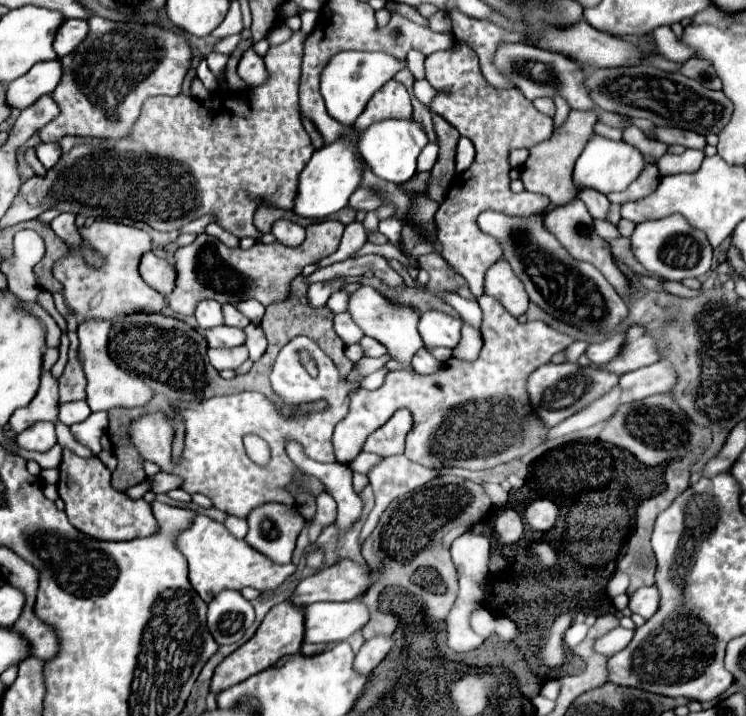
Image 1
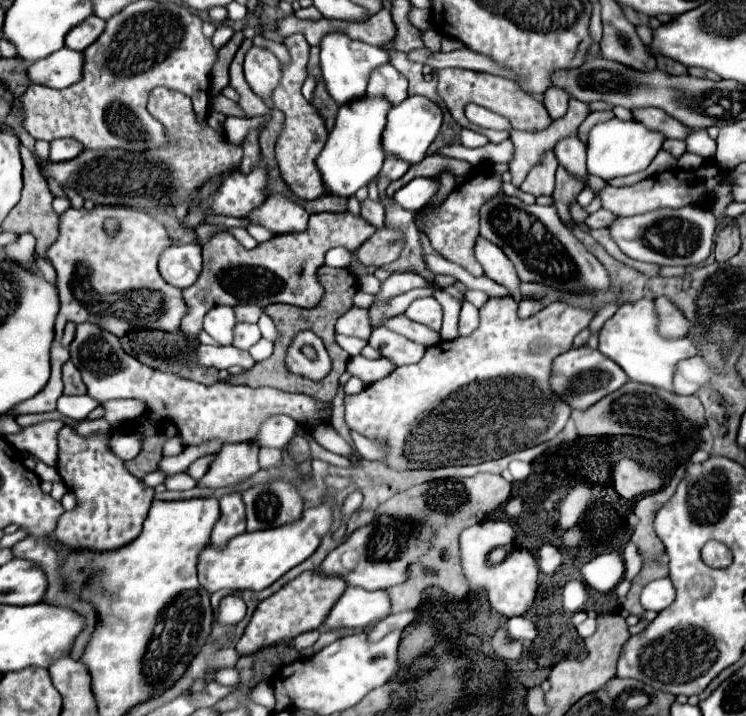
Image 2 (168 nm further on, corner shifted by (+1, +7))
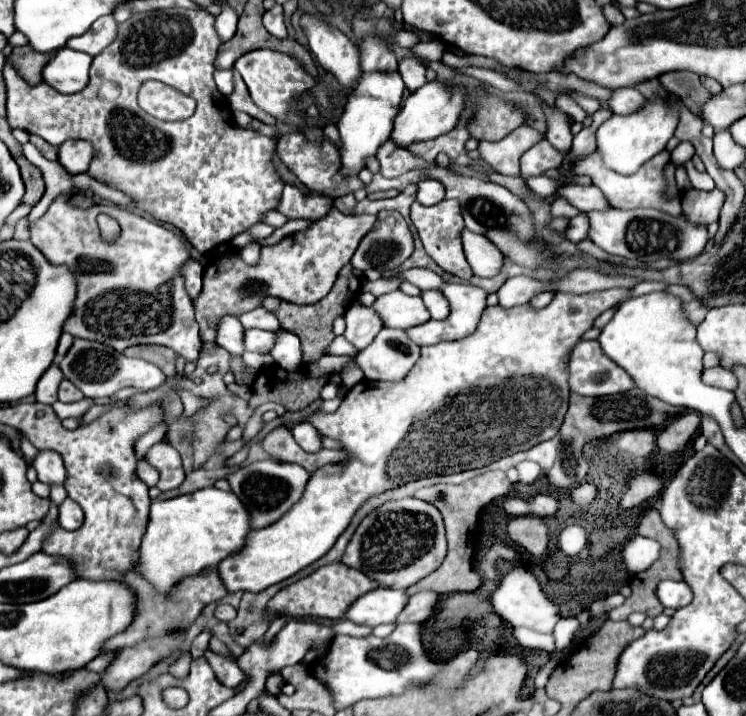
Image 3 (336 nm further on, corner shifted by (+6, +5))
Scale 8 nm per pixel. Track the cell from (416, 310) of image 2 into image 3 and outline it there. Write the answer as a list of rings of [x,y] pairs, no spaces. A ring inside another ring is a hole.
[[[400,290],[392,294],[378,296],[372,304],[374,312],[382,318],[384,328],[402,328],[408,330],[412,326],[424,324],[430,320],[430,312],[424,306],[420,296],[408,296]]]

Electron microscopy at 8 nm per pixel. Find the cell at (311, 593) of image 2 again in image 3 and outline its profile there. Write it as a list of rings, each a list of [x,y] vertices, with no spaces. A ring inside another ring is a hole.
[[[334,562],[328,566],[318,568],[314,574],[298,580],[296,584],[280,590],[272,602],[268,602],[268,610],[272,610],[272,614],[276,612],[276,616],[292,616],[292,618],[304,618],[304,616],[320,616],[320,618],[342,618],[344,610],[348,610],[348,606],[360,598],[360,594],[366,594],[368,590],[378,588],[378,582],[372,582],[372,578],[368,578],[366,574],[362,574],[356,568],[350,568],[342,562]]]

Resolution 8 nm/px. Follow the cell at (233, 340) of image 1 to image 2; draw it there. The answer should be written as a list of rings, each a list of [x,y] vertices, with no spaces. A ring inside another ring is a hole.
[[[235,324],[233,346],[241,348],[241,350],[249,350],[259,338],[261,338],[261,334],[259,334],[257,324]]]

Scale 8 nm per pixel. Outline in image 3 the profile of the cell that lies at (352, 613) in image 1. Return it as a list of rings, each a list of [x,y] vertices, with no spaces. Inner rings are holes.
[[[378,588],[372,590],[364,596],[360,596],[350,610],[346,612],[346,620],[352,620],[356,624],[366,624],[366,626],[378,626],[378,624],[388,624],[396,622],[398,614],[404,610],[408,604],[408,594],[406,590],[392,590],[392,588]]]

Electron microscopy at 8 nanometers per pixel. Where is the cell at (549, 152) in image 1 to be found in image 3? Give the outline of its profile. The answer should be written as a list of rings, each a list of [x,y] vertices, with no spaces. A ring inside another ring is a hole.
[[[518,126],[506,138],[498,142],[482,140],[478,146],[480,158],[486,160],[496,172],[504,176],[520,176],[520,156],[538,140],[542,134],[528,126]]]

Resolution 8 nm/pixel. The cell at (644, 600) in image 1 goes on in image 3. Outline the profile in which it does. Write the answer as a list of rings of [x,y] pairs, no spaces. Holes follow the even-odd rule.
[[[662,580],[658,584],[658,600],[664,608],[682,608],[690,604],[694,598],[692,588],[686,582],[676,580]]]

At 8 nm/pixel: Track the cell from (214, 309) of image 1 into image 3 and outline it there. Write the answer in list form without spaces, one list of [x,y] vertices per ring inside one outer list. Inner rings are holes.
[[[224,316],[218,324],[216,344],[226,348],[230,354],[244,354],[244,328],[236,316]]]

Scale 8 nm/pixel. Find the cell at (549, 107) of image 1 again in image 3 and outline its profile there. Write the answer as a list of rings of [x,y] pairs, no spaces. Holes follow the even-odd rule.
[[[558,96],[556,98],[556,108],[560,108],[564,114],[568,114],[574,122],[582,122],[586,118],[586,112],[570,96]]]

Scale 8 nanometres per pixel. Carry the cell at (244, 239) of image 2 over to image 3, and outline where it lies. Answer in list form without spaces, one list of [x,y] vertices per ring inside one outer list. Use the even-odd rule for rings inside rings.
[[[252,242],[240,250],[240,256],[246,264],[256,264],[260,260],[260,246],[256,242]]]

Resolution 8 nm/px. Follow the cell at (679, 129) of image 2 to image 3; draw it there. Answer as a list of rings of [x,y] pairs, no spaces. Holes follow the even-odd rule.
[[[620,88],[612,92],[608,104],[614,114],[630,114],[632,110],[640,110],[644,106],[644,100],[646,98],[636,88]]]

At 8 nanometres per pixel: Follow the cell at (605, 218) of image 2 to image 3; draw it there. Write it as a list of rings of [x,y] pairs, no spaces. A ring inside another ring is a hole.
[[[580,212],[576,218],[572,218],[572,220],[568,222],[566,230],[562,232],[562,236],[564,236],[566,240],[570,240],[570,242],[580,242],[580,240],[584,240],[584,238],[588,236],[588,218],[586,218],[586,214]]]

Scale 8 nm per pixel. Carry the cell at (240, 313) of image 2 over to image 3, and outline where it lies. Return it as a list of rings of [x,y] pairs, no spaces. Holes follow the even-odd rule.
[[[262,306],[256,310],[250,310],[248,314],[240,316],[240,322],[244,328],[262,328],[262,330],[280,330],[280,320],[276,316],[270,316],[268,310]]]

